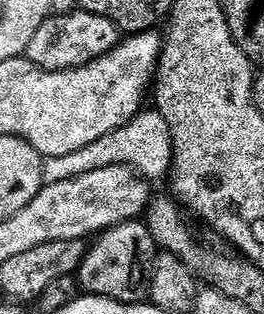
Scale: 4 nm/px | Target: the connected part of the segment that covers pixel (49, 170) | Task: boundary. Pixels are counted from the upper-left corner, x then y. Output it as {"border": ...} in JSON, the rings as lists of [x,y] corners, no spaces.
{"border":[[[147,108],[136,114],[126,126],[101,136],[101,140],[95,140],[93,144],[87,144],[85,148],[71,152],[69,156],[46,159],[44,161],[44,183],[50,184],[70,178],[79,178],[85,172],[97,172],[97,168],[109,168],[110,166],[124,168],[136,166],[147,178],[163,177],[164,179],[171,171],[173,158],[171,129],[165,116],[161,116],[158,109]]]}

